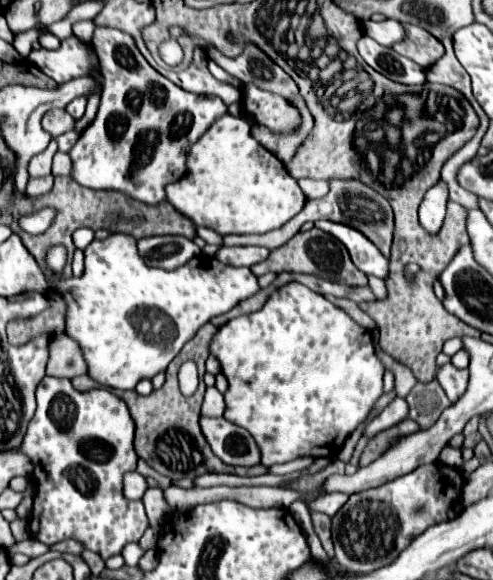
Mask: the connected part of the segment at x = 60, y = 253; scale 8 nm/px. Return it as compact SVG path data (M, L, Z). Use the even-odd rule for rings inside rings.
M54 246L54 250L48 250L46 254L46 263L52 270L60 272L66 262L66 250L62 246Z

